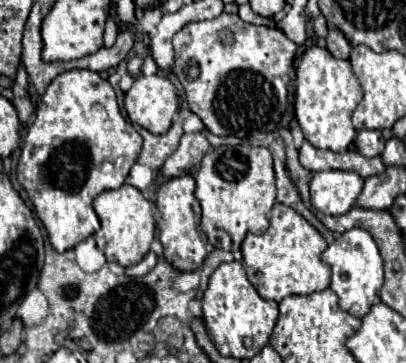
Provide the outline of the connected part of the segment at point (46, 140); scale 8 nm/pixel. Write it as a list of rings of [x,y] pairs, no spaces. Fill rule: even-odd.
[[[70,70],[56,76],[50,82],[36,108],[34,122],[28,126],[16,176],[22,188],[28,192],[28,198],[32,200],[34,210],[42,220],[50,244],[56,252],[66,252],[74,248],[78,242],[92,236],[96,230],[100,230],[100,222],[92,208],[92,200],[104,190],[114,190],[124,184],[132,164],[140,154],[140,148],[142,136],[120,114],[116,94],[110,82],[100,78],[100,74],[90,70]]]

